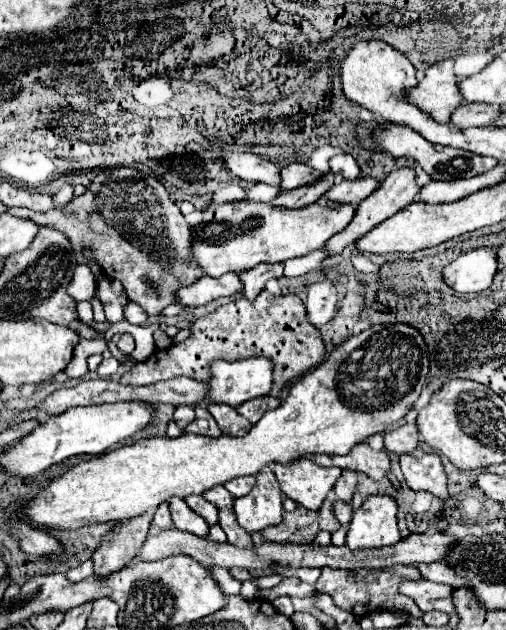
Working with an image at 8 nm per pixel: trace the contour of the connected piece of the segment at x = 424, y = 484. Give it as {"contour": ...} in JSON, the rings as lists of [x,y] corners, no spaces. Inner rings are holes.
{"contour":[[[418,454],[410,456],[400,456],[400,468],[404,472],[406,484],[420,492],[430,492],[438,496],[440,500],[448,498],[448,488],[446,488],[446,472],[440,462],[440,456],[436,454],[424,454],[418,458]]]}

